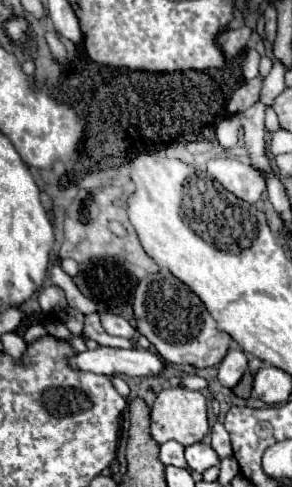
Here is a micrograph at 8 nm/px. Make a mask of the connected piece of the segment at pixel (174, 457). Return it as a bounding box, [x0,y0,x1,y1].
[159,442,187,468]

